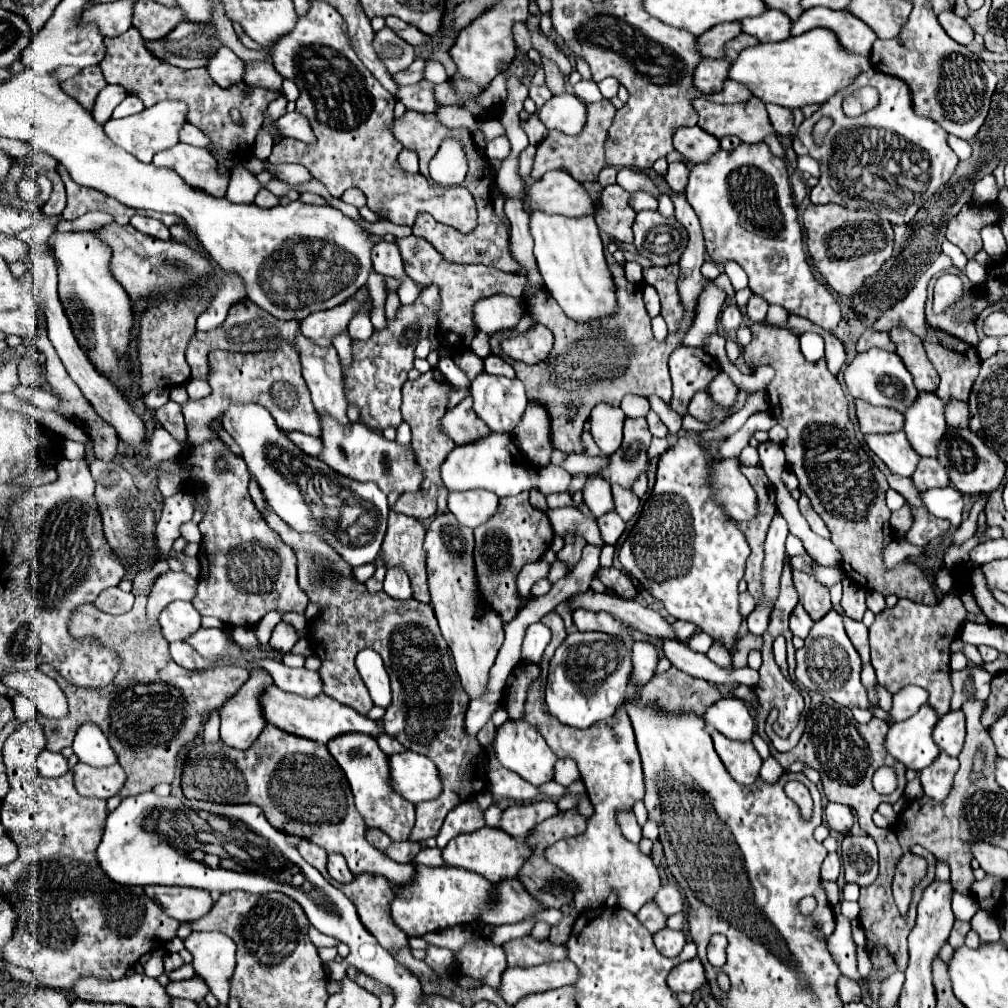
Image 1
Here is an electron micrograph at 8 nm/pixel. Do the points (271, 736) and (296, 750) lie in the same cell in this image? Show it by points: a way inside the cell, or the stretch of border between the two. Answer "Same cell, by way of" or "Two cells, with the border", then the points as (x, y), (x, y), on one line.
Same cell, by way of (283, 744)

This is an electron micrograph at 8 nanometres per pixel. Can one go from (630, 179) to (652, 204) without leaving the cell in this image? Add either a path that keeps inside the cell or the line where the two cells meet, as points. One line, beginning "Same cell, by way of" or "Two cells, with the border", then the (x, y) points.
Two cells, with the border (629, 192), (639, 190), (649, 191), (654, 194), (655, 198), (657, 198)

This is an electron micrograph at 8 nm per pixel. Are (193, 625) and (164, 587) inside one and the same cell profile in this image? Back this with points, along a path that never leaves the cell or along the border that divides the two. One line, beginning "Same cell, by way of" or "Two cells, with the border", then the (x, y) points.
Two cells, with the border (158, 625), (159, 614), (162, 612), (162, 609), (166, 607), (166, 605), (169, 605), (170, 603), (173, 603), (177, 600), (192, 602)

